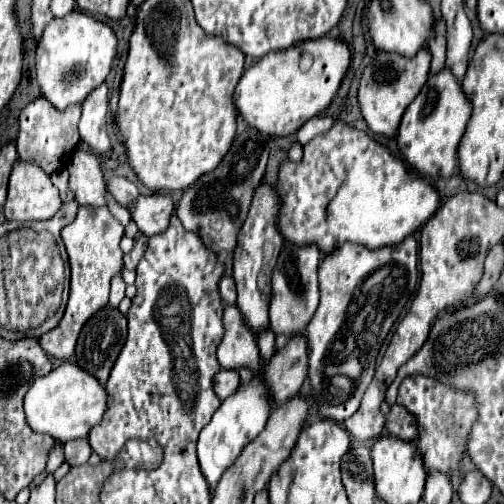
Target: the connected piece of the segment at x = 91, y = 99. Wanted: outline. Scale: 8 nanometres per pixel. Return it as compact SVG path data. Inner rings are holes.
M103 82L83 100L83 114L79 120L79 134L85 144L91 144L97 152L111 148L107 134L107 104L109 104L109 84Z

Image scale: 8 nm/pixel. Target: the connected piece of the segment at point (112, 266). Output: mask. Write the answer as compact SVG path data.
M81 206L77 218L61 230L61 238L65 242L71 262L71 292L65 314L57 324L57 328L39 336L39 342L49 356L59 360L69 358L75 352L75 344L83 324L89 320L89 316L93 316L93 312L97 312L107 304L109 282L123 268L123 252L119 248L121 236L123 236L123 224L111 216L107 206L99 206L99 208Z

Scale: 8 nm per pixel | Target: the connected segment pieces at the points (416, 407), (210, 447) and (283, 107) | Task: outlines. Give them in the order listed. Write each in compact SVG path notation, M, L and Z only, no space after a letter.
M415 374L415 376L407 376L401 382L397 402L405 406L409 414L415 416L417 430L419 430L415 444L417 444L417 452L421 452L423 456L425 470L429 474L443 472L447 476L451 476L453 470L459 470L461 458L465 456L465 450L467 450L467 438L471 432L471 426L477 420L473 392L463 392L435 378Z
M255 376L251 384L239 386L239 390L221 404L221 408L213 414L211 422L201 430L197 456L199 456L201 472L207 478L211 492L217 488L225 470L235 464L243 448L261 434L261 430L267 424L269 414L271 414L271 408L269 408L269 400L265 400L265 388L261 388L261 380L257 380Z
M305 40L285 52L269 52L241 76L235 88L235 108L243 120L267 136L295 134L309 118L323 112L339 90L349 68L351 52L343 40Z

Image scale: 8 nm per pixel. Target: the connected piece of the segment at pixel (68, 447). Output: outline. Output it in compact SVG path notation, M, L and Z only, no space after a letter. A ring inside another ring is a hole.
M79 438L79 440L69 440L63 444L63 456L65 462L69 462L69 466L79 466L85 464L91 456L91 446L87 438Z

